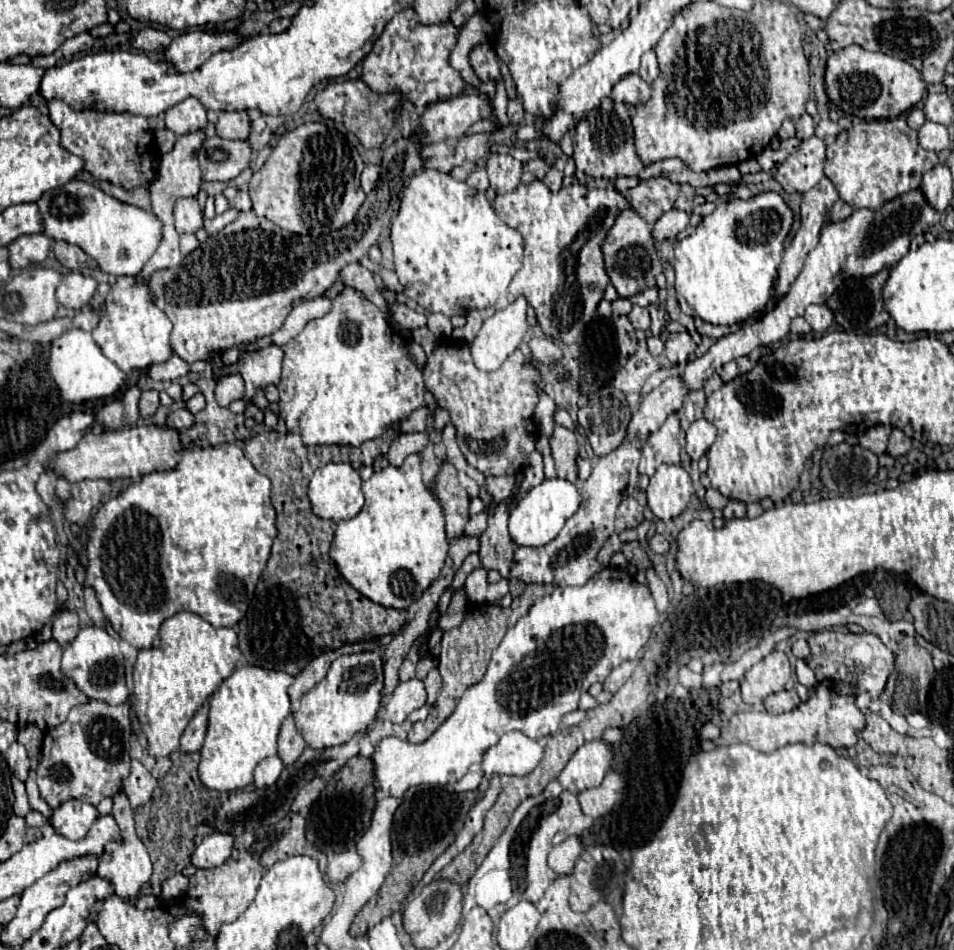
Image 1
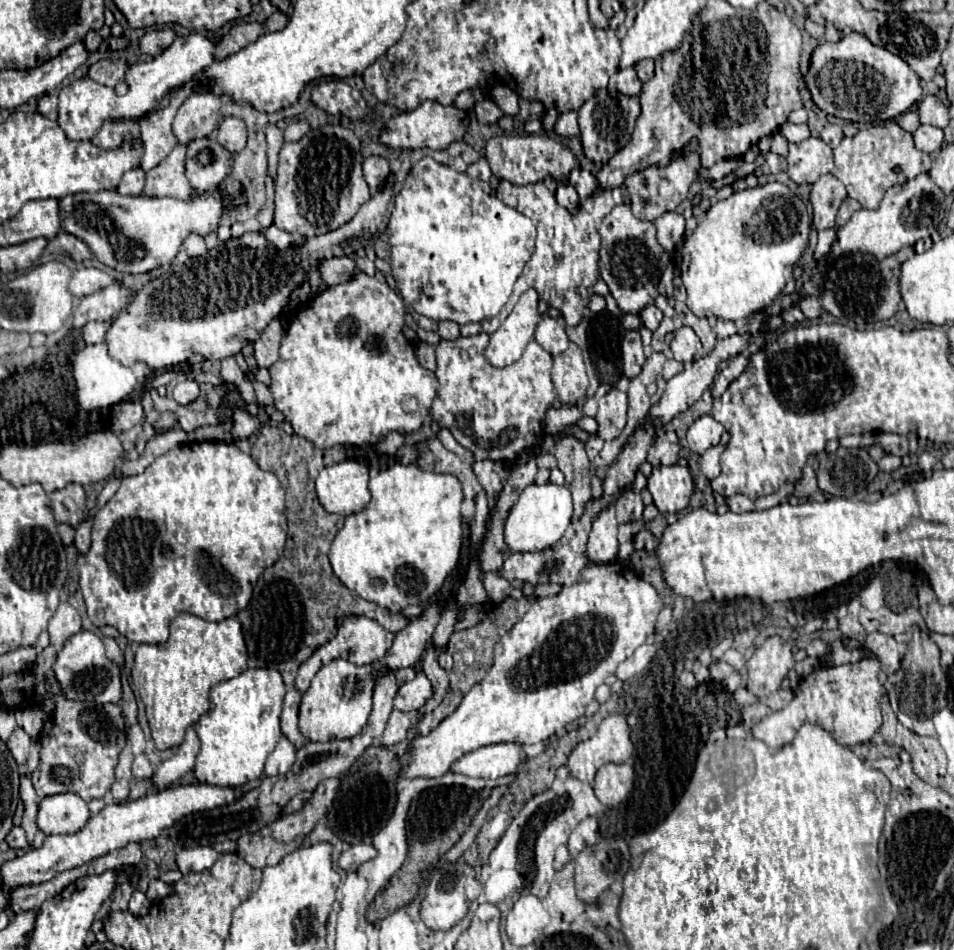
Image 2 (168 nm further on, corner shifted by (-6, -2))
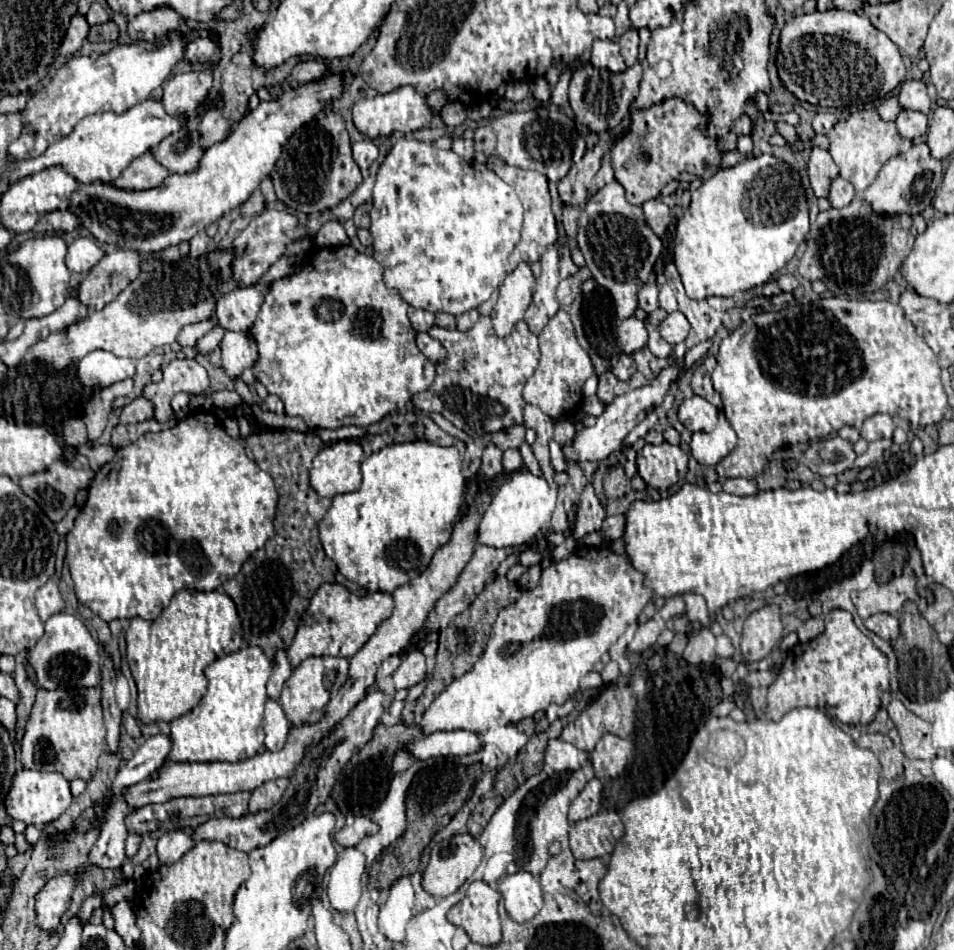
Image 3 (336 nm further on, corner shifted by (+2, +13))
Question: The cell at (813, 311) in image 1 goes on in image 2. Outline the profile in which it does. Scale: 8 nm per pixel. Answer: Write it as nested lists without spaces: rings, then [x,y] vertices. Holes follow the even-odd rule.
[[[806,298],[806,300],[802,300],[802,302],[800,302],[800,310],[804,312],[804,316],[806,316],[808,320],[816,320],[816,318],[820,318],[820,316],[824,314],[824,308],[822,308],[820,300],[816,300],[816,298]]]

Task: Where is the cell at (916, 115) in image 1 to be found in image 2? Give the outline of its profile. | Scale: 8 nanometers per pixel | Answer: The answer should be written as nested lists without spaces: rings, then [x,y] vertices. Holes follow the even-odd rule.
[[[910,110],[910,112],[902,114],[902,116],[898,118],[898,122],[900,122],[900,126],[902,126],[904,130],[908,130],[908,132],[916,132],[916,128],[920,126],[920,118],[918,118],[918,112],[916,112],[916,110]]]

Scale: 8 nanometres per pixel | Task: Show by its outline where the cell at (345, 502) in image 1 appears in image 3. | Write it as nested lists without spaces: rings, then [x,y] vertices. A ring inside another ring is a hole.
[[[336,441],[318,451],[310,471],[310,485],[322,497],[356,491],[362,483],[364,451],[356,441]]]

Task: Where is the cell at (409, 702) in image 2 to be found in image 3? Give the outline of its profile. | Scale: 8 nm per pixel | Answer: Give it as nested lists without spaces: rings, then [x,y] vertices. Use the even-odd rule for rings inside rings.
[[[410,649],[408,653],[404,653],[400,667],[392,675],[396,689],[410,689],[424,677],[426,677],[426,663],[424,653],[420,649]]]

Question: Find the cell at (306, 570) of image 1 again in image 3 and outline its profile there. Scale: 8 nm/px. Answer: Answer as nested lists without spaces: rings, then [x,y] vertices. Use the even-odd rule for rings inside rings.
[[[260,431],[252,433],[244,447],[246,455],[266,469],[278,487],[278,507],[274,519],[274,539],[262,551],[256,551],[242,571],[228,579],[222,589],[236,603],[248,645],[258,645],[268,659],[274,659],[278,649],[292,643],[296,625],[304,615],[312,595],[322,583],[334,583],[336,565],[326,557],[320,539],[318,523],[330,507],[330,499],[320,497],[308,483],[308,469],[302,465],[302,447],[306,437],[296,431]],[[284,543],[284,551],[282,551]]]

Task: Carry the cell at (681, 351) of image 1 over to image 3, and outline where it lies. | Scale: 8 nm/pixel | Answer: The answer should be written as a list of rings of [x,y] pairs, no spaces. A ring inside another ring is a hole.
[[[674,311],[670,313],[660,325],[658,325],[658,331],[660,335],[670,343],[670,345],[678,345],[686,339],[688,331],[690,331],[690,323],[688,319],[684,317],[684,313],[680,311]]]

